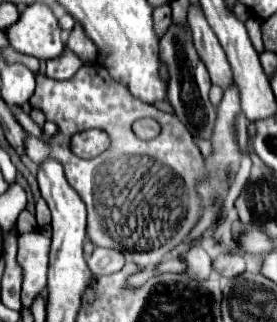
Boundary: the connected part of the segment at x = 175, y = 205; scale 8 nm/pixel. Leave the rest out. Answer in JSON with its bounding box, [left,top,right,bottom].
[25,63,203,267]

